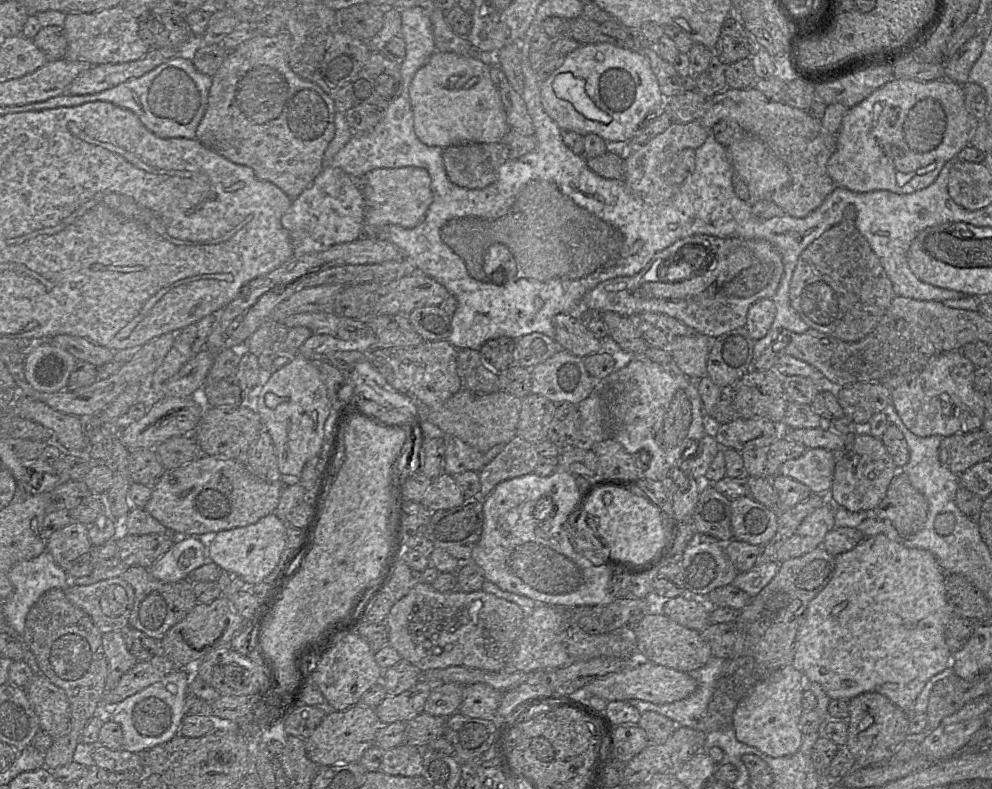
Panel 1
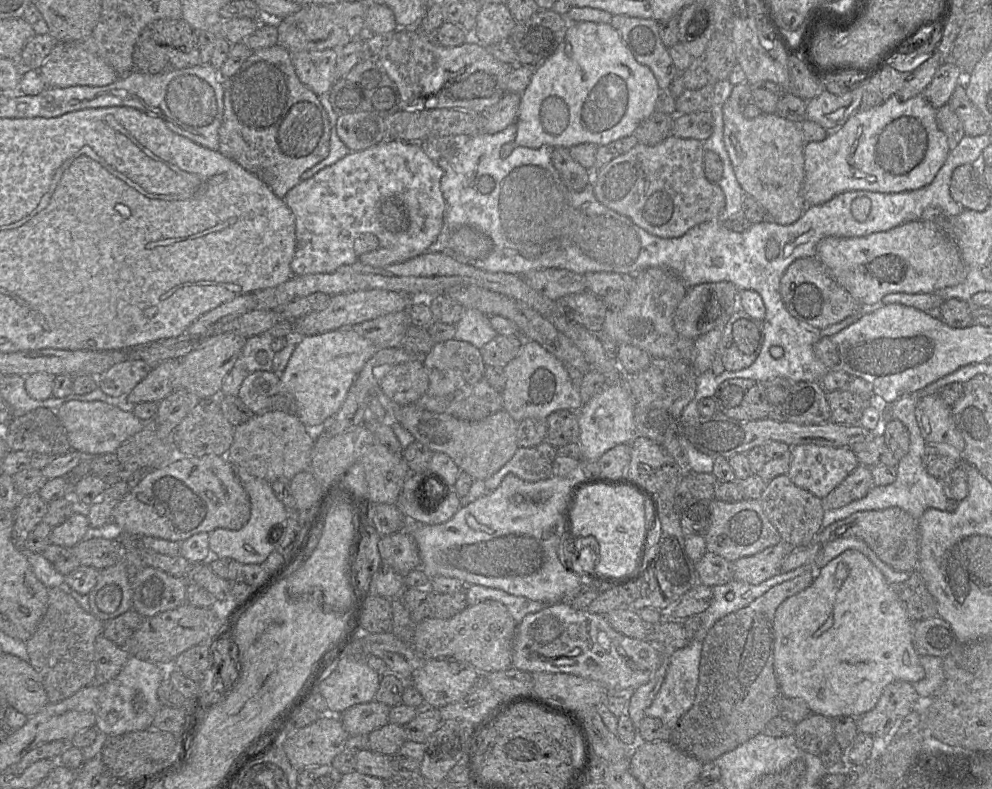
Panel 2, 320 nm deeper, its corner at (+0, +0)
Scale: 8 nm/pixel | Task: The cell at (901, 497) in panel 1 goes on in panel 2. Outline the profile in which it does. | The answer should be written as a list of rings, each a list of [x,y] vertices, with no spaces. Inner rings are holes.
[[[898,507],[884,510],[865,510],[851,514],[822,528],[815,541],[825,545],[838,538],[859,538],[886,564],[897,571],[918,571],[920,554],[920,532],[918,521],[908,512]]]

